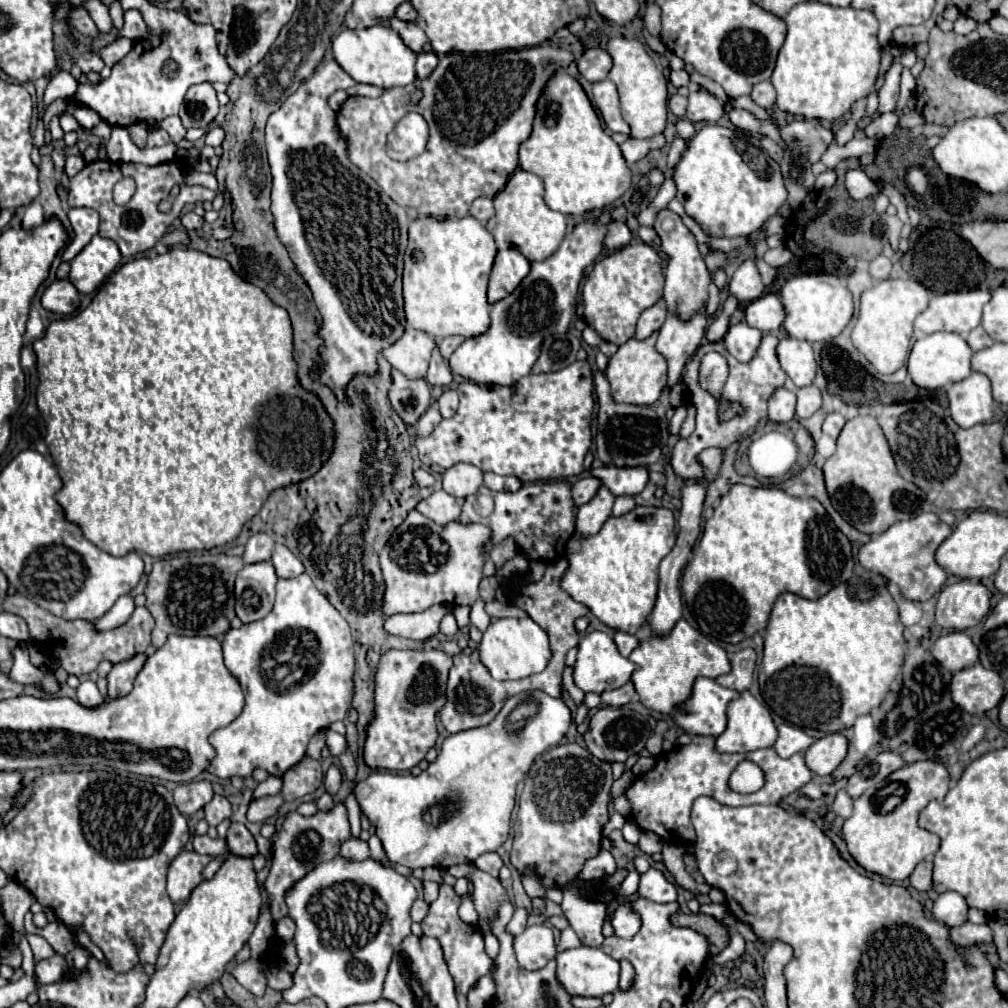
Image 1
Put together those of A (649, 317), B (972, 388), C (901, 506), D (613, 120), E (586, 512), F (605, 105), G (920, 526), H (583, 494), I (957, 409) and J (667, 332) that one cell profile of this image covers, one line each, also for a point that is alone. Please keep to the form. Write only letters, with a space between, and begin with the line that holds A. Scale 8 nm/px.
A
B I
C
D F
E
G
H
J

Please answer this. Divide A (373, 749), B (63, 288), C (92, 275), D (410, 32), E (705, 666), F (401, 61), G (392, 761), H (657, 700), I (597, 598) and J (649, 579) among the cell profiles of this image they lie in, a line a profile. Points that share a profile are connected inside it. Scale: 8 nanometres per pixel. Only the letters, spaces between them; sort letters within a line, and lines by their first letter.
A G
B
C
D
E H
F
I J

